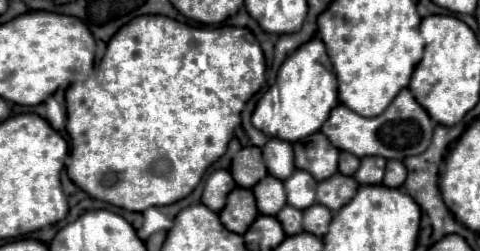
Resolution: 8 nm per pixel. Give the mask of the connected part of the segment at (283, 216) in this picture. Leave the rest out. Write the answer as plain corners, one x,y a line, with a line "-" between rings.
285,205
279,213
277,213
277,219
279,223
283,225
283,231
287,235
295,235
295,233
301,233
303,227
301,227
301,221
303,221
303,213
291,205

